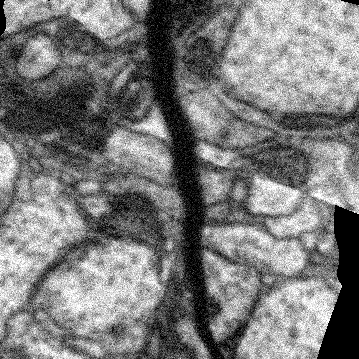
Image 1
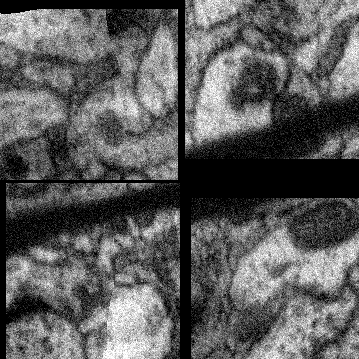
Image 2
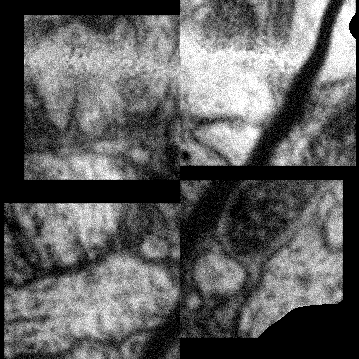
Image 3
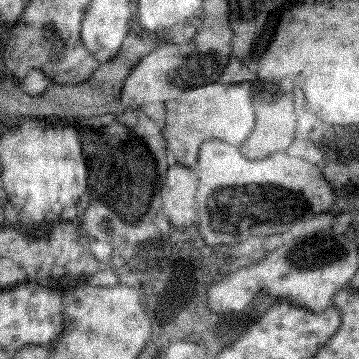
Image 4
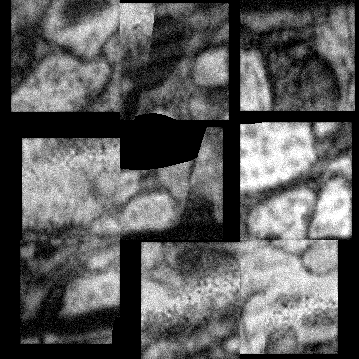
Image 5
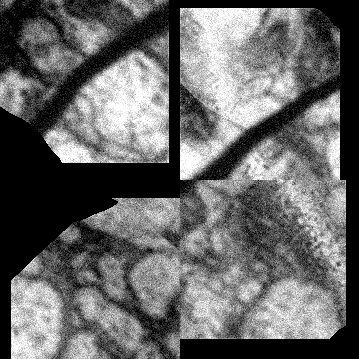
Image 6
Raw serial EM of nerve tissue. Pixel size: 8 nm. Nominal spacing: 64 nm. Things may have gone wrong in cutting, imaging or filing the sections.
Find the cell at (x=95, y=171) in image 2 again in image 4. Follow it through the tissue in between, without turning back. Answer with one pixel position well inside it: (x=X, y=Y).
(x=36, y=83)

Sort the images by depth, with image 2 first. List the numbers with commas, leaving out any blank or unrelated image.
2, 4, 5, 6, 1, 3

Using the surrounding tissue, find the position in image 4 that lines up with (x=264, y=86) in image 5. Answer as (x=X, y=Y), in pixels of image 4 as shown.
(x=79, y=160)

